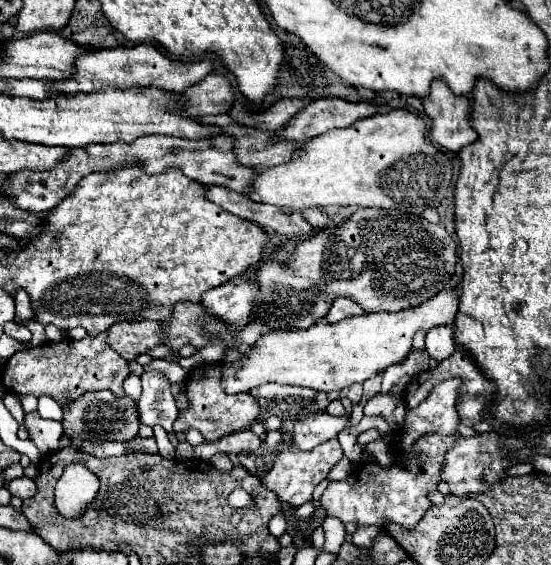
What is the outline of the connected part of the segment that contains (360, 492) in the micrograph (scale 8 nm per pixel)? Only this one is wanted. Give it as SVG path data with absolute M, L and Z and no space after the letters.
M457 379L443 381L415 411L407 411L403 433L397 437L397 441L401 441L401 463L393 463L391 469L381 469L375 461L367 461L347 479L331 481L321 497L327 515L343 523L355 521L357 525L383 527L385 523L399 523L407 529L415 527L431 507L427 493L435 491L441 481L439 467L443 455L451 449L451 443L459 441L455 433L459 425L459 415L455 415L455 391L459 391Z

